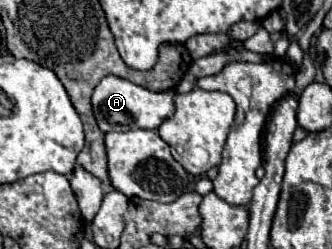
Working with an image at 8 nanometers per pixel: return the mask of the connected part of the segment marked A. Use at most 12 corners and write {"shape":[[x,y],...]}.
{"shape":[[105,76],[91,96],[103,132],[155,130],[173,90]]}

